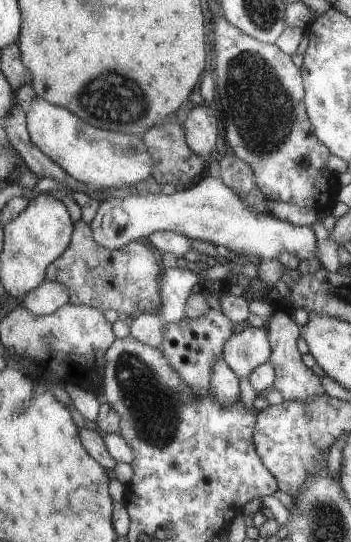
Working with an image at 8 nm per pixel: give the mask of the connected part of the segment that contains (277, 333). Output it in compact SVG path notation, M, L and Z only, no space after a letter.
M277 310L277 312L269 318L266 334L268 335L270 345L268 362L274 371L272 385L281 393L283 401L299 400L299 402L307 402L307 400L315 400L317 396L323 396L325 391L321 386L321 379L317 378L317 376L301 362L301 354L297 351L296 346L297 339L300 337L300 330L292 318L287 316L285 312Z

